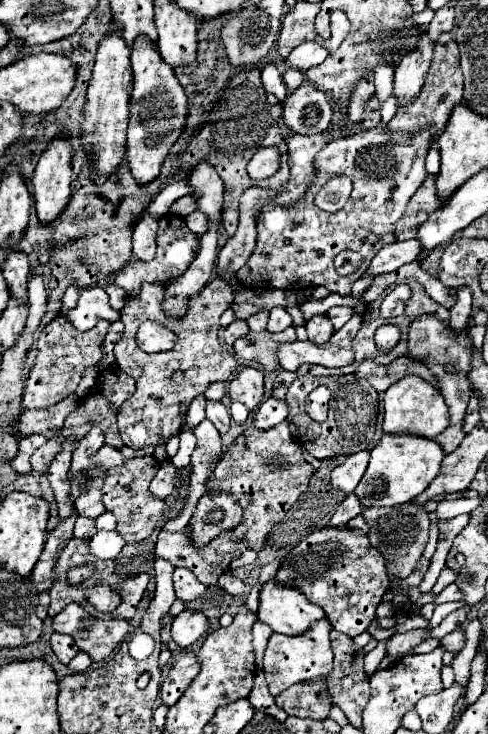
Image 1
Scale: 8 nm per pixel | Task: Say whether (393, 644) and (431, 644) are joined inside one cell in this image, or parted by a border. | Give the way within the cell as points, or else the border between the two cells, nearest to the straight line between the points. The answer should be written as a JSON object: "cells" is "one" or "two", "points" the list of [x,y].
{"cells":"two","points":[[401,657],[404,653],[420,645],[428,637]]}

